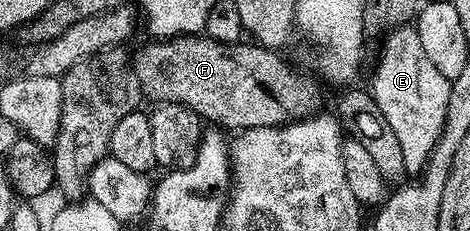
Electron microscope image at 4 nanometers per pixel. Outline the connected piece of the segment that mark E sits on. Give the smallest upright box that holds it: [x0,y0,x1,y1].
[368,26,451,173]

